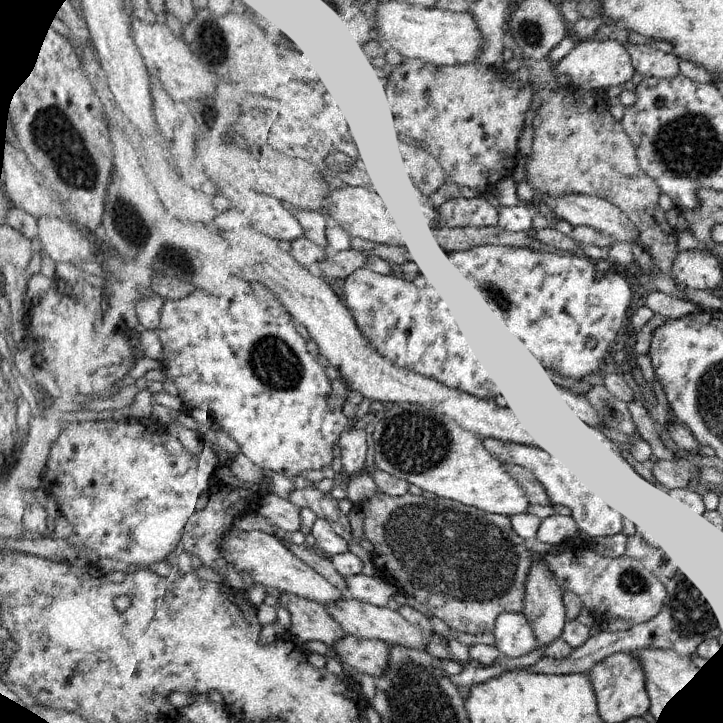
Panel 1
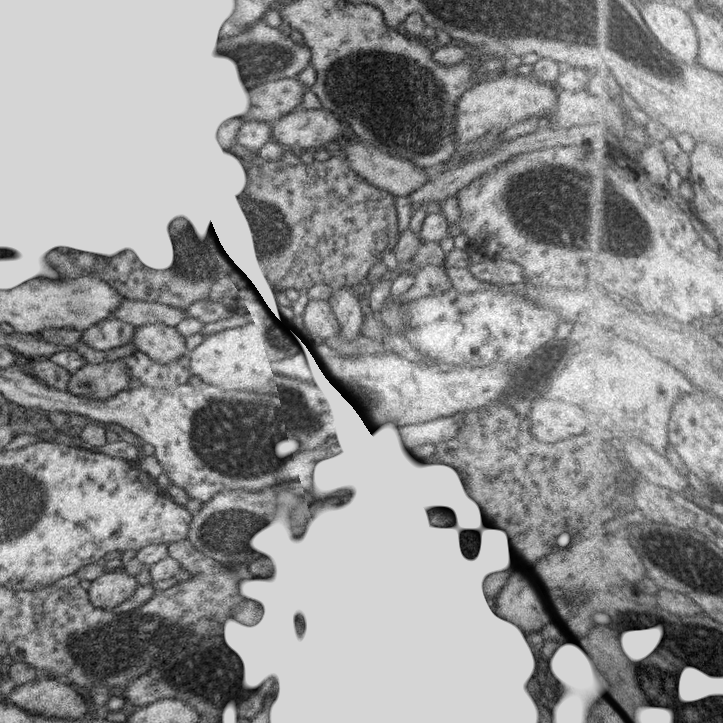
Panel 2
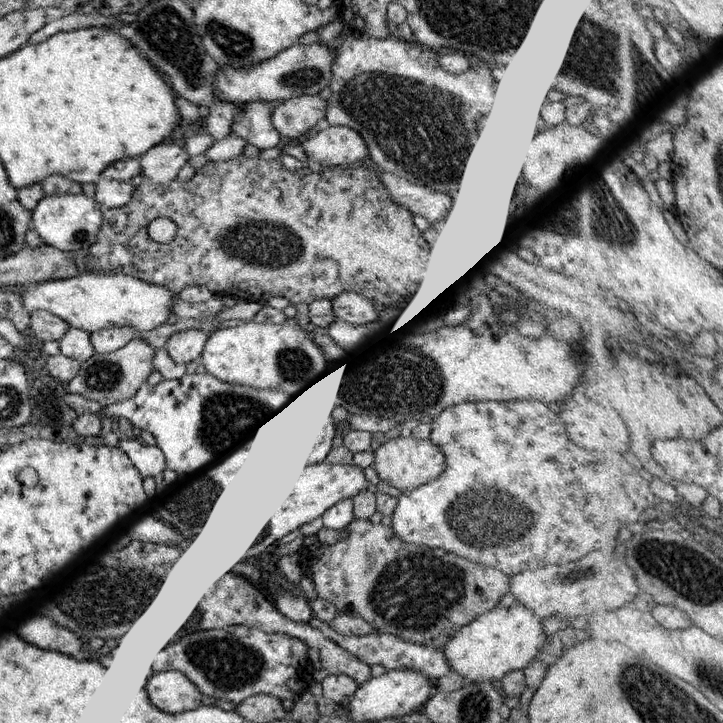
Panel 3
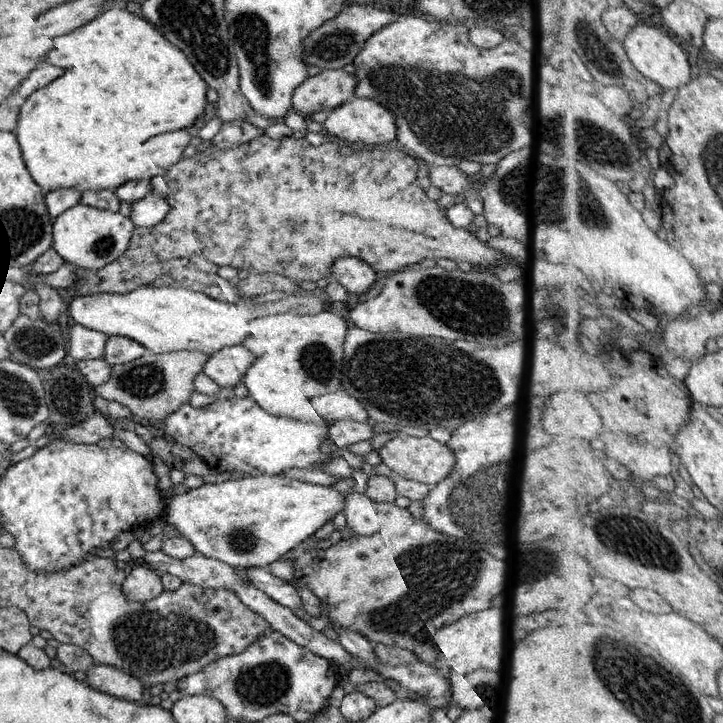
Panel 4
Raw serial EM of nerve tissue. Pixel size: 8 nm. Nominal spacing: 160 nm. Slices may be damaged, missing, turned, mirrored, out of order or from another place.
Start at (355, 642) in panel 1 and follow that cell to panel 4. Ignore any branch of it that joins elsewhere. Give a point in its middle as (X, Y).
(325, 90)

